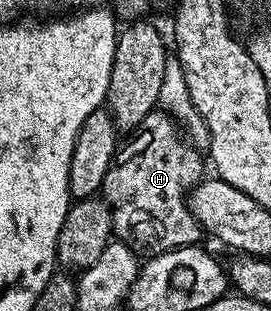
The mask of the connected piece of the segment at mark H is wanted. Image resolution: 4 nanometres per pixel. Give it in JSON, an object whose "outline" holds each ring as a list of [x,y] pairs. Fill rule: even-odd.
{"outline":[[[160,108],[150,111],[146,120],[138,124],[138,128],[129,138],[132,139],[125,146],[123,143],[117,149],[114,165],[110,172],[106,172],[102,191],[110,207],[113,235],[140,256],[151,256],[197,245],[201,241],[202,231],[198,220],[194,220],[186,199],[205,177],[205,159],[200,159],[199,152],[191,146],[193,143],[182,133],[176,119],[170,114],[165,114]]]}

